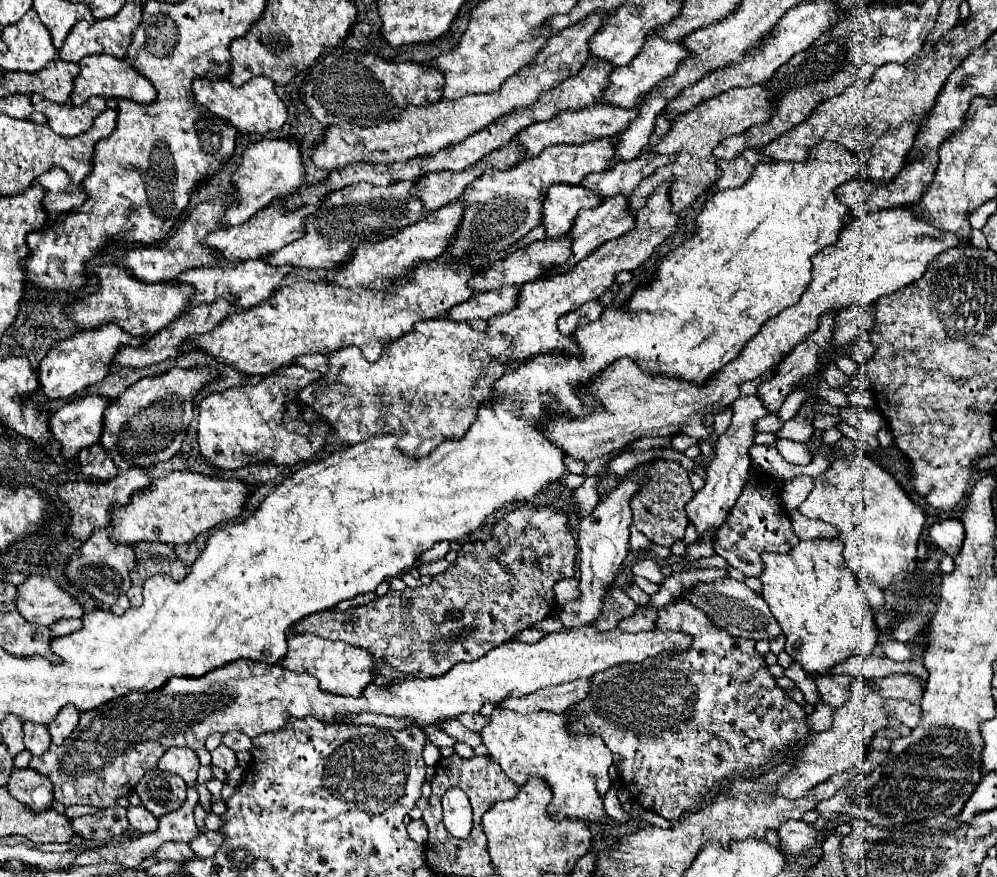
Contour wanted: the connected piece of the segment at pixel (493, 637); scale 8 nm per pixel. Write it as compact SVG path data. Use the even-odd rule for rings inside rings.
M521 506L509 512L499 524L493 526L489 540L471 540L461 546L457 560L441 574L435 574L429 586L405 588L401 592L389 590L385 596L375 598L369 604L349 608L345 612L323 610L309 614L293 624L295 634L315 634L327 640L343 640L351 646L361 646L373 656L377 664L373 668L373 684L389 684L389 680L409 680L425 676L441 676L453 668L453 664L469 662L481 658L485 652L497 648L503 642L509 642L517 632L539 624L549 618L555 610L553 584L575 576L577 548L575 538L569 532L567 516L549 506ZM383 666L389 666L393 672L381 672Z

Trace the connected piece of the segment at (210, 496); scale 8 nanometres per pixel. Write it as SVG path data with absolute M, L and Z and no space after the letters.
M173 472L157 478L149 488L135 492L127 506L113 506L111 510L111 540L117 544L135 542L165 542L165 544L187 544L201 532L211 530L219 522L237 518L249 486L239 480L223 480L217 476L203 476L195 472Z

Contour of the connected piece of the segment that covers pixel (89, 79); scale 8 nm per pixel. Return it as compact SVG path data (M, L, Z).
M99 54L99 56L89 56L83 58L79 62L79 76L73 80L73 92L71 92L71 104L83 104L89 100L89 96L103 96L103 98L129 98L133 102L141 102L141 104L151 104L157 94L153 84L141 76L137 70L133 70L133 66L127 60L119 60L107 54Z

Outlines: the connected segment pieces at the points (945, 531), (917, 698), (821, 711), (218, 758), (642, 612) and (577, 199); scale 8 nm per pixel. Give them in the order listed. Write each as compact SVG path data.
M943 520L943 522L937 522L931 526L929 536L945 554L955 558L961 550L965 532L963 532L963 524L959 520Z
M905 674L877 678L877 688L879 688L879 694L885 698L903 698L915 704L919 704L923 696L923 688L919 686L919 682Z
M823 702L817 704L817 708L813 710L813 714L807 716L807 726L811 728L811 732L821 732L825 728L829 728L833 718L833 708L827 708Z
M217 746L213 752L211 752L211 756L213 756L213 766L219 766L221 770L225 770L225 772L229 772L229 770L233 770L235 766L237 766L237 758L235 758L235 752L233 750L229 750L227 746Z
M637 608L637 612L633 612L633 616L627 616L625 620L621 620L619 628L623 632L643 632L643 630L653 630L655 626L655 618L657 618L657 608Z
M553 184L553 188L549 188L545 196L545 204L541 210L547 238L557 238L567 234L579 210L597 208L599 204L601 198L583 186Z

